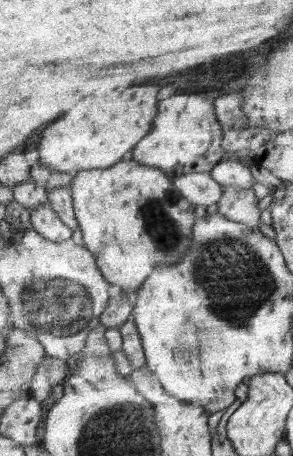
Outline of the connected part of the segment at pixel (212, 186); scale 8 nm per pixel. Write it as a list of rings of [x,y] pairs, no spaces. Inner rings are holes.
[[[209,173],[183,174],[174,184],[187,200],[195,205],[213,205],[222,198],[224,187]]]

